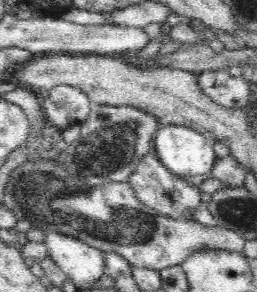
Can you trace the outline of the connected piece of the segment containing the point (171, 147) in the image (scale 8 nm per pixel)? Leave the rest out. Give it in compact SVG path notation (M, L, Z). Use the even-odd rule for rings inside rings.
M159 125L153 147L168 171L181 177L207 175L217 161L214 139L183 125Z

